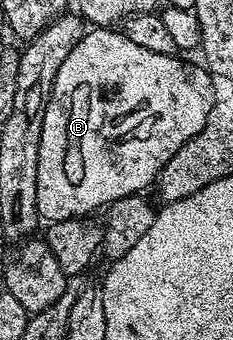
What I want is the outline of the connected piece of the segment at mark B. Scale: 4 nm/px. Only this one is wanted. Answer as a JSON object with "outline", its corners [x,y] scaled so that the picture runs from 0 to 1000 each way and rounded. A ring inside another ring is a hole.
{"outline":[[[399,79],[369,94],[365,109],[270,174],[270,197],[236,221],[227,265],[210,282],[210,297],[193,309],[185,338],[185,374],[167,397],[167,485],[159,491],[159,635],[180,653],[223,656],[305,644],[309,638],[378,641],[421,615],[446,618],[455,609],[498,597],[532,579],[592,576],[622,553],[652,547],[670,535],[674,518],[700,503],[717,468],[803,421],[854,385],[871,385],[871,362],[888,362],[888,338],[906,338],[906,315],[923,294],[914,247],[923,229],[876,188],[824,191],[811,179],[773,179],[768,165],[747,159],[670,159],[661,150],[631,150],[618,138],[597,138],[562,115],[536,109],[519,91],[489,91],[468,79]]]}

